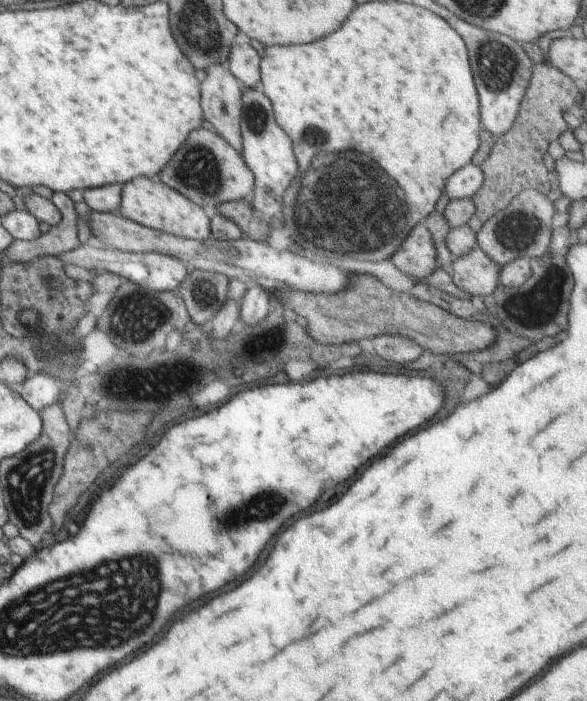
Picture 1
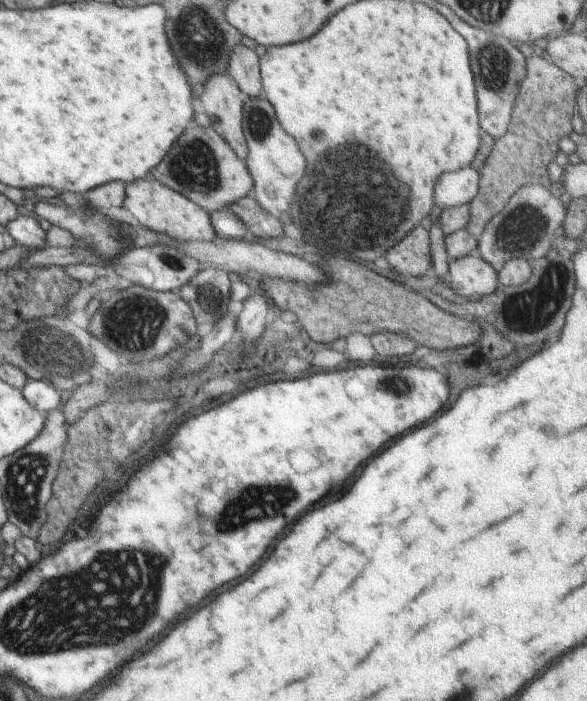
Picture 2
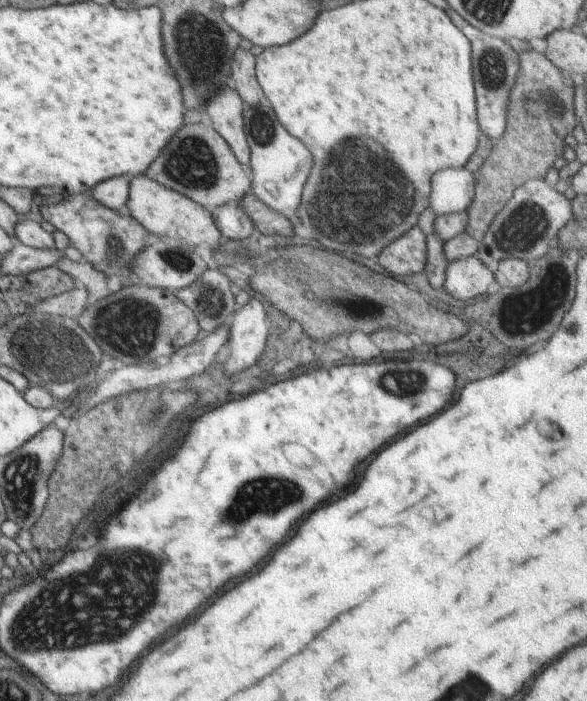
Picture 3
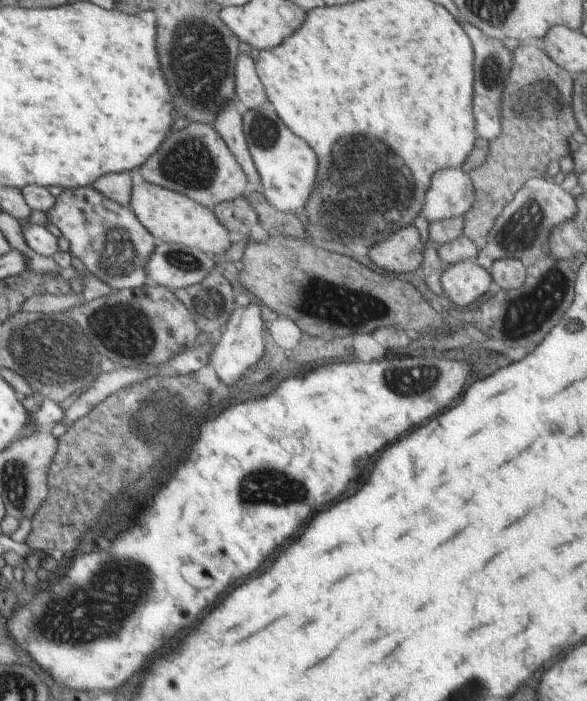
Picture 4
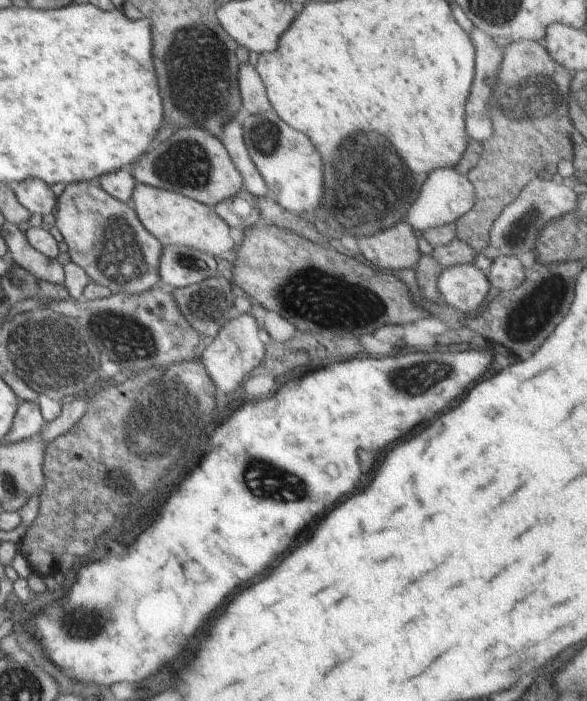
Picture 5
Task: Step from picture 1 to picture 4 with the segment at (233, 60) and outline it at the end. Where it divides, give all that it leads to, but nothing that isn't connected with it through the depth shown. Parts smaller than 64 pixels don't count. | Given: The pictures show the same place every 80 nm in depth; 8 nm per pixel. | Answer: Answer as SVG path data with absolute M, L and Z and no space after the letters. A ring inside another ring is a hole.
M238 53L234 69L236 98L252 112L261 107L268 97L265 93L262 81L257 75L255 63L250 55Z

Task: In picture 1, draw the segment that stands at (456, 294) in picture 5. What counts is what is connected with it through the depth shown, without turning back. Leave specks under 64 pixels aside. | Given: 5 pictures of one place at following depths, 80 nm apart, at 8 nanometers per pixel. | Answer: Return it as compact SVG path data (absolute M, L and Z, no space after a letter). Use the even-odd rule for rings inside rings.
M478 245L453 262L449 272L454 284L471 296L488 296L500 286L500 266Z

